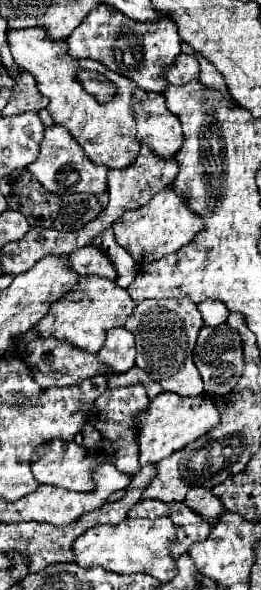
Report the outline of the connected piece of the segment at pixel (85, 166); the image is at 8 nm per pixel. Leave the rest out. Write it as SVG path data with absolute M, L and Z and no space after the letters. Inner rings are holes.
M57 124L45 128L39 158L29 164L27 170L47 192L53 194L101 194L107 190L107 168L91 164L91 160L83 154L83 148L71 138L71 134L67 134L67 130Z

